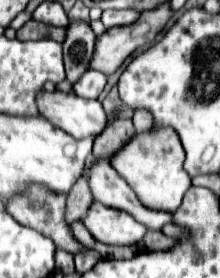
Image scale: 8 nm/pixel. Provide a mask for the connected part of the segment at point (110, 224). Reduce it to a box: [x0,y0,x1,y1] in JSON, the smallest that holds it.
[82,202,146,246]

